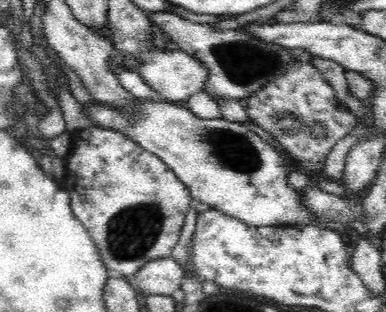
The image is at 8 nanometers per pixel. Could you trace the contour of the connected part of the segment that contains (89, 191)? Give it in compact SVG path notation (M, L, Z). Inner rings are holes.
M93 125L88 128L78 129L70 133L71 135L71 149L66 156L67 160L67 173L66 176L60 181L61 187L69 192L71 198L71 210L75 214L75 218L81 221L81 224L86 227L90 237L93 239L99 254L101 255L103 264L110 274L117 274L127 277L128 275L135 275L139 269L146 265L149 261L159 260L161 258L172 257L175 245L180 239L182 226L184 225L185 214L189 210L189 203L192 200L187 186L183 184L179 177L175 176L175 172L157 157L155 154L143 149L137 142L133 141L130 137L123 135L114 129L105 129L95 127Z

